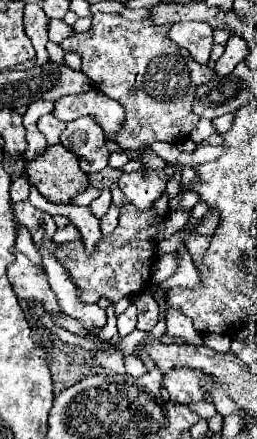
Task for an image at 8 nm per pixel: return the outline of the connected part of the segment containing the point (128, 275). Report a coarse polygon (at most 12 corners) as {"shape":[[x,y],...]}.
{"shape":[[121,207],[119,225],[87,257],[55,255],[85,303],[143,289],[165,217]]}

